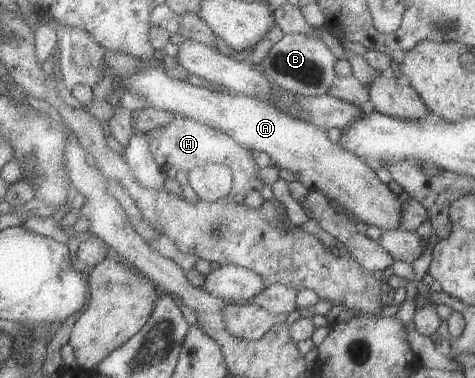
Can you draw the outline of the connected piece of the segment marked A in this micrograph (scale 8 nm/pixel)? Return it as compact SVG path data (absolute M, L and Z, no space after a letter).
M160 66L139 70L135 76L115 76L115 82L123 82L127 90L135 90L135 94L147 98L157 111L167 110L181 117L201 120L227 131L246 147L267 152L271 164L297 174L298 180L308 190L320 190L329 200L341 204L361 222L378 226L383 231L399 229L403 206L400 198L377 177L374 166L341 148L339 143L331 142L328 131L317 128L315 124L281 112L259 98L215 92L210 88L189 84L181 80L181 76L169 74Z

